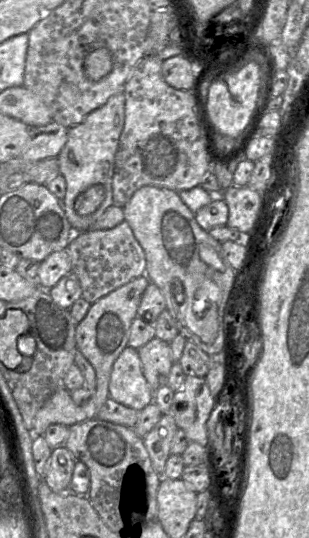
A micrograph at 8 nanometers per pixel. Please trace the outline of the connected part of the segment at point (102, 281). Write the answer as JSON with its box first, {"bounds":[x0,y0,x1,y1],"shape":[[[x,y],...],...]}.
{"bounds":[65,220,145,304],"shape":[[[125,220],[111,229],[75,232],[65,250],[70,257],[71,272],[80,282],[82,298],[90,304],[145,275],[145,253]]]}

